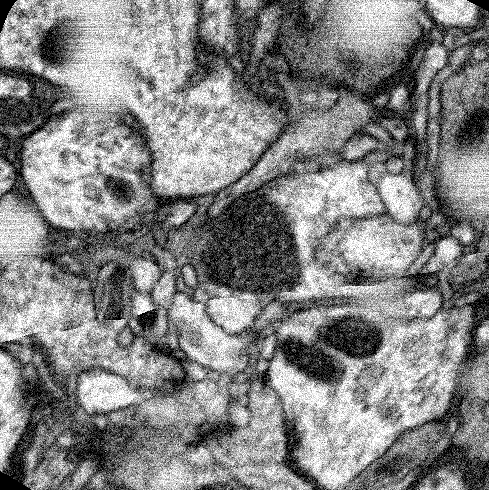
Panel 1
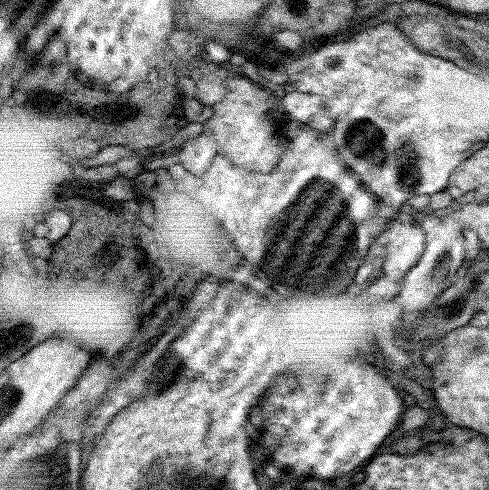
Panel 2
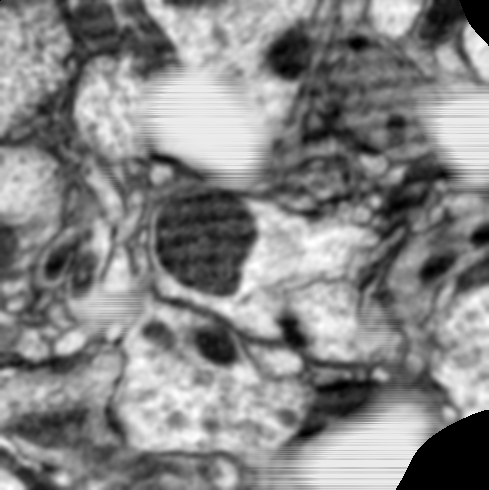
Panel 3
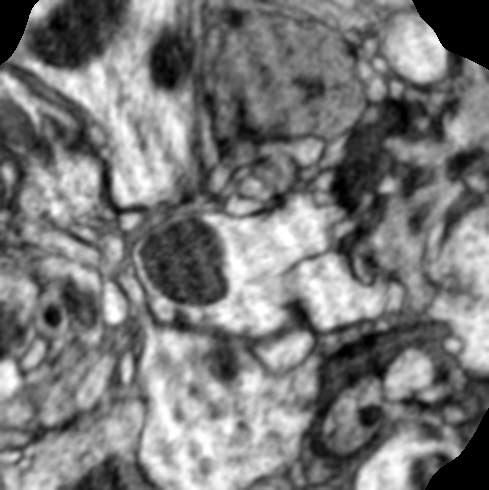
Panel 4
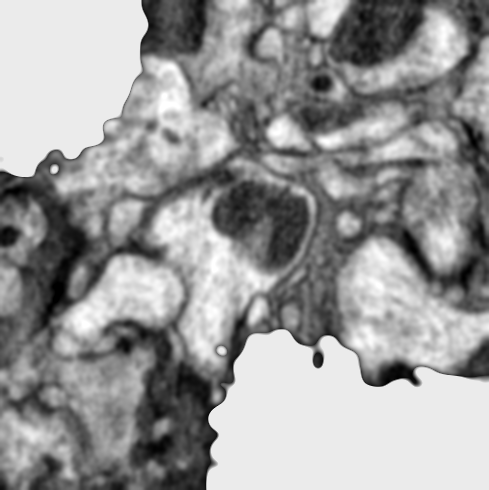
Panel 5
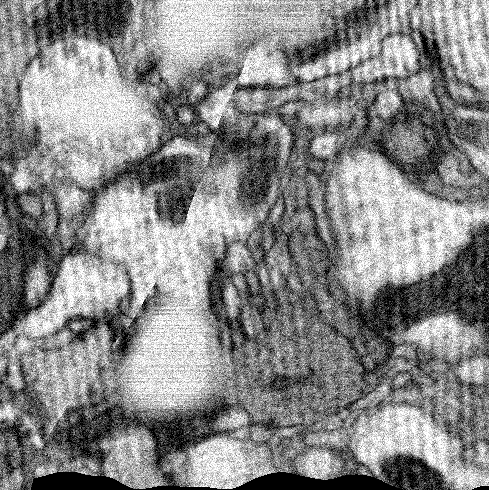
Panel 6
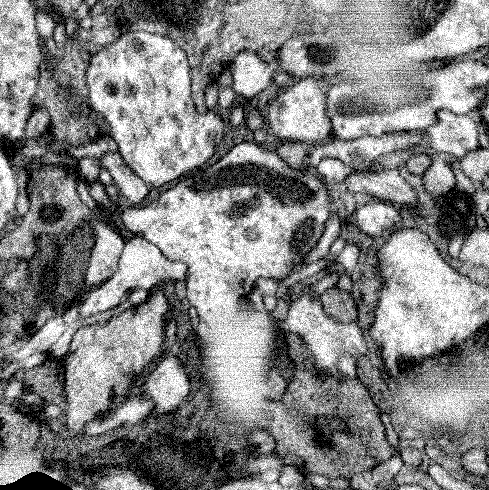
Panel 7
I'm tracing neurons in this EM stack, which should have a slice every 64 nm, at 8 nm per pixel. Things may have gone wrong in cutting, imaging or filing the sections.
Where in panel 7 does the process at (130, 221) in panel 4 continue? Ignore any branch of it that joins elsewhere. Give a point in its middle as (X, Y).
(376, 218)

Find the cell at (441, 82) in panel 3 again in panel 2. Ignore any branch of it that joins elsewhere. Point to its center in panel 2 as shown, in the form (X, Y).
(4, 239)

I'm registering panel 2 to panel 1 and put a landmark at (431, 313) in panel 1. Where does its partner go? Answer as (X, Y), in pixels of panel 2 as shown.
(303, 96)

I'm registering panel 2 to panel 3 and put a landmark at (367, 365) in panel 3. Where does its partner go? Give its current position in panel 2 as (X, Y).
(224, 67)

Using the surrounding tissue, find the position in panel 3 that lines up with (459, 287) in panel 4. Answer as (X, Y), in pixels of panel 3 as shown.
(465, 358)

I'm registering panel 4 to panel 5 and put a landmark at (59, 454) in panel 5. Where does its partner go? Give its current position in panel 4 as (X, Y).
(480, 228)

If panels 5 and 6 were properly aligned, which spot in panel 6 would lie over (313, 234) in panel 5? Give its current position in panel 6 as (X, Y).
(285, 165)

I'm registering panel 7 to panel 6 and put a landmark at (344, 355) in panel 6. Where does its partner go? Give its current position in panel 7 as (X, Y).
(367, 407)

